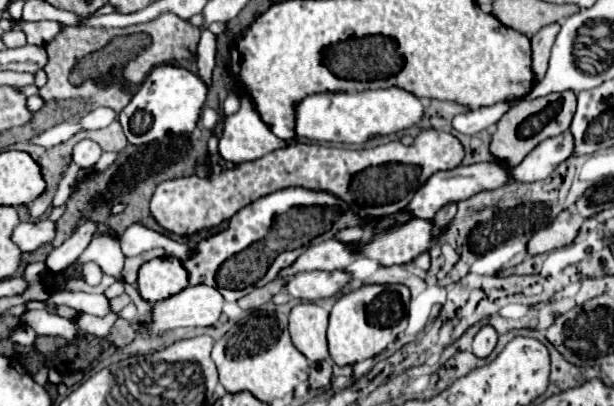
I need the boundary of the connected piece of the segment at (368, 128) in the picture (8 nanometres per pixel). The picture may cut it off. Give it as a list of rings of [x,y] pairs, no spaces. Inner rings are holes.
[[[385,88],[345,94],[311,94],[297,104],[295,134],[309,140],[363,144],[375,136],[387,136],[415,126],[423,118],[423,102],[407,90]]]

